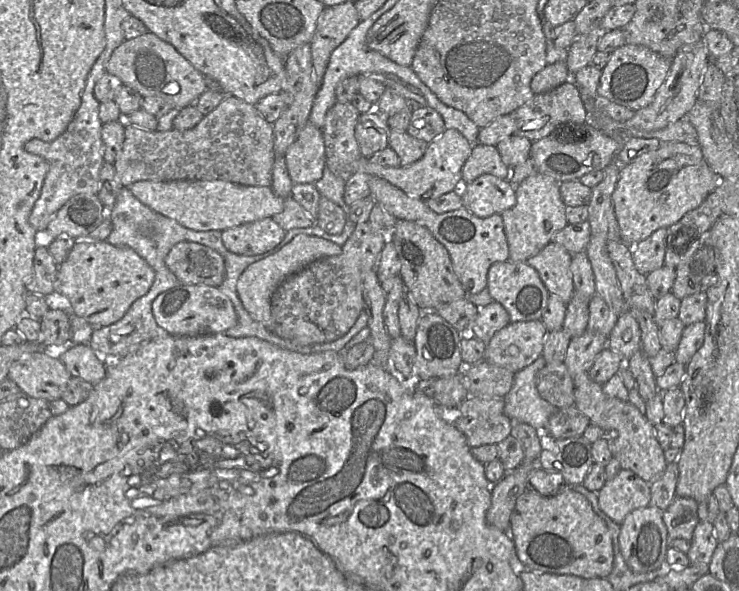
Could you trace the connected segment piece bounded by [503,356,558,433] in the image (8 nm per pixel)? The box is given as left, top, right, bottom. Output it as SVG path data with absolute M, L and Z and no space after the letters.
M543 356L515 373L509 392L503 397L505 414L513 423L524 422L546 433L552 414L558 409L544 400L536 387L536 376L545 366Z

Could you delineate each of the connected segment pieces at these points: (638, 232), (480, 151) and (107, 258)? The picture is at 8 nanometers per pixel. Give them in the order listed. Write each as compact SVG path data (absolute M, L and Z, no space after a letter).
M661 142L657 149L642 154L626 166L621 166L619 179L612 195L621 240L634 246L656 230L676 224L687 213L698 208L716 188L719 181L720 178L707 164L699 143Z
M475 143L462 169L463 184L470 183L483 174L509 180L511 169L502 161L497 146Z
M76 240L67 259L58 265L56 291L69 299L76 316L93 327L103 327L120 320L132 303L148 292L154 279L154 269L132 248Z

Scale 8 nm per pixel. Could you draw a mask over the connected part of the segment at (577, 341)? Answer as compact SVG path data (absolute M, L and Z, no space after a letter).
M585 331L578 337L571 338L564 363L572 378L589 372L597 355L607 346L608 337Z

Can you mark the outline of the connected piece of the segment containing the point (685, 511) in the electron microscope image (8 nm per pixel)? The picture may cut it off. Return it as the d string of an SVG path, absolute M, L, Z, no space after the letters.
M676 496L669 507L662 513L669 540L681 538L692 541L698 524L698 503L687 497Z

